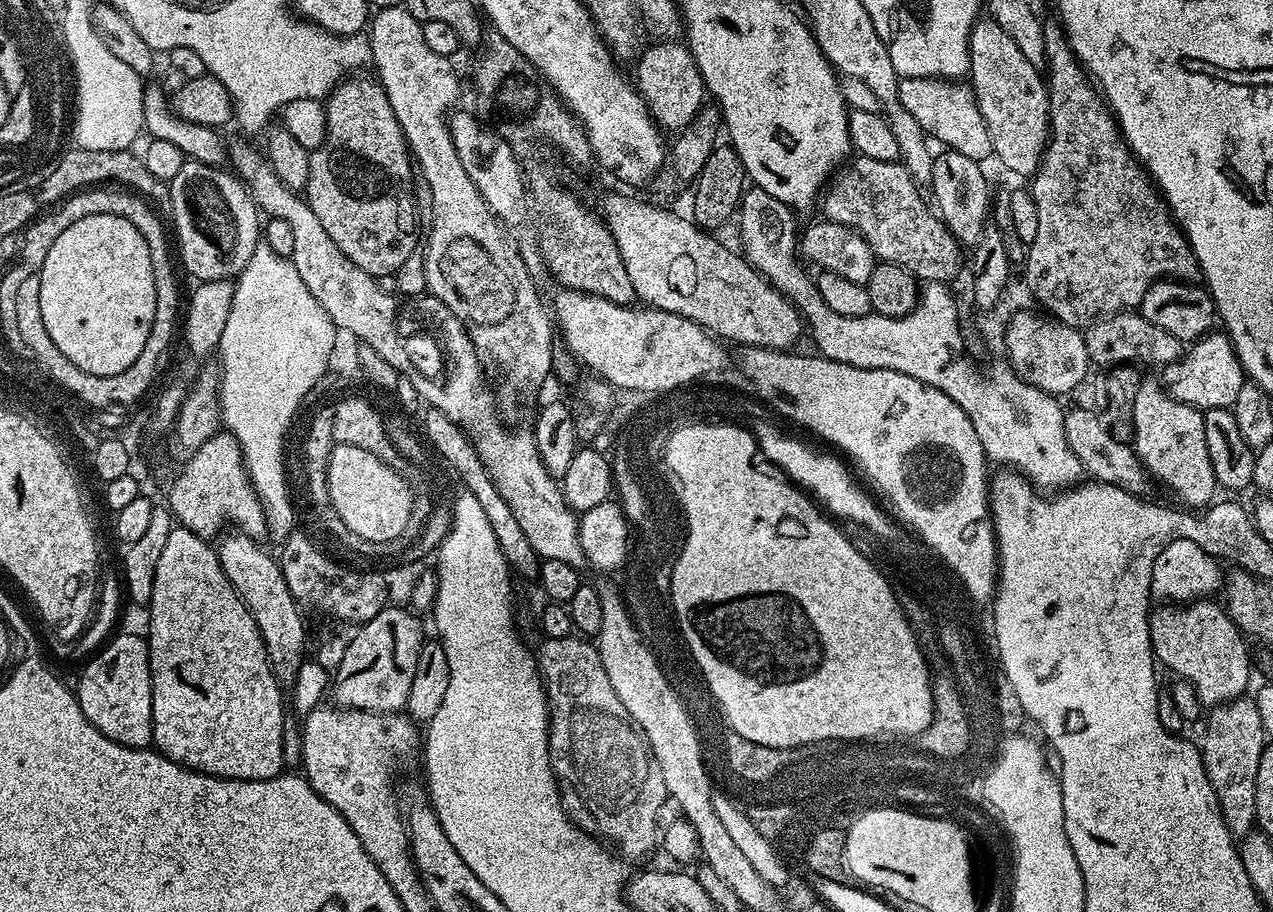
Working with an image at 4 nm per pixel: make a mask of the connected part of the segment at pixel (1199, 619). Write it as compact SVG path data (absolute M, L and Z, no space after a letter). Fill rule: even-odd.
M1208 598L1191 602L1164 602L1153 607L1148 617L1153 657L1173 673L1173 677L1190 682L1198 690L1201 705L1215 706L1243 696L1248 689L1248 644L1231 616Z

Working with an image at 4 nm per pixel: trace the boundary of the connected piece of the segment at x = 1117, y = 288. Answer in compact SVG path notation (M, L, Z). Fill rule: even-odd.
M1056 22L1045 23L1044 37L1050 135L1040 169L1030 180L1034 206L1038 206L1038 238L1027 245L1024 280L1049 317L1080 330L1109 314L1139 309L1149 284L1155 280L1195 281L1200 267L1188 240L1172 219L1168 203L1124 141L1107 99L1085 72L1063 27Z

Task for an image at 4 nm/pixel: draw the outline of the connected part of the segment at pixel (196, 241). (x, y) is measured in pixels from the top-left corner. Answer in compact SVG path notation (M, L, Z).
M185 159L182 170L178 170L178 174L174 174L174 178L168 184L170 190L170 202L172 207L170 209L170 215L172 220L176 223L176 236L174 232L174 240L180 243L180 256L178 252L178 260L184 263L184 268L192 276L197 276L197 281L203 282L206 280L232 280L233 278L239 277L240 272L246 266L246 262L250 262L250 258L254 254L256 245L261 243L262 240L262 216L258 211L256 204L252 201L252 196L248 193L248 189L244 186L244 181L239 176L233 174L231 171L224 172L223 167L215 168L214 166L206 166L202 162L197 160Z

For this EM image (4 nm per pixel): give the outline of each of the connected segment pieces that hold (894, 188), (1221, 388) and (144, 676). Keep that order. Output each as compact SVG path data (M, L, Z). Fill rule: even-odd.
M857 155L855 159L839 174L833 175L830 183L823 189L823 219L833 220L835 224L842 224L854 229L870 245L877 261L902 266L915 274L917 281L948 282L961 275L960 251L962 251L962 245L960 241L952 235L951 230L933 211L930 204L930 209L928 209L928 204L924 201L923 194L920 193L923 192L921 185L912 179L903 163L874 161L874 159L862 155Z
M1213 330L1207 336L1189 343L1183 356L1174 364L1165 364L1159 369L1158 379L1178 402L1192 408L1231 408L1238 398L1238 390L1246 382L1244 368L1232 345L1232 340L1223 331Z
M120 632L89 662L79 669L80 681L75 688L76 700L82 714L106 738L127 748L147 748L152 744L152 675L148 661L148 642L145 637Z

